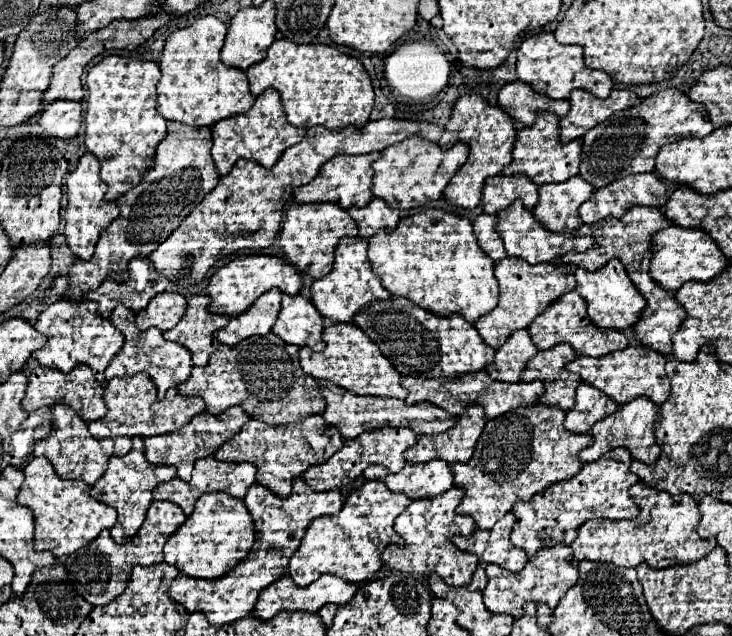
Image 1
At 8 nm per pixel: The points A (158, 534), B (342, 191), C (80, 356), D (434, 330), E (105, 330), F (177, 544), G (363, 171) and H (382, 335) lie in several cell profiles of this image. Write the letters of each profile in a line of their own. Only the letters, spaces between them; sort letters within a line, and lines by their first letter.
A
B G
C E
D H
F

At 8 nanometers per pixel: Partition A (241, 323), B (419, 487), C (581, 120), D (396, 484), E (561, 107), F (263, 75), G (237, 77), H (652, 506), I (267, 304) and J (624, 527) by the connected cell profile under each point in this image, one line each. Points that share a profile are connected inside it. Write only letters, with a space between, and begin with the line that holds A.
A I
B D
C
E
F
G
H J

